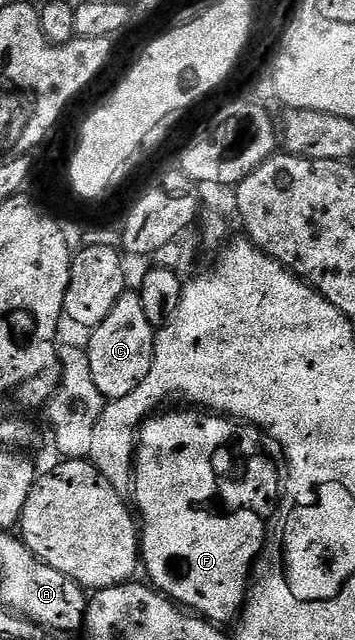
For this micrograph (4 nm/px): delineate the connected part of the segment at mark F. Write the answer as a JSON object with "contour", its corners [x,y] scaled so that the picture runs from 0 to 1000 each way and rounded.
{"contour":[[[566,639],[521,641],[532,642],[434,647],[397,663],[380,686],[369,780],[392,806],[392,873],[403,881],[403,892],[420,897],[417,909],[473,936],[563,961],[569,967],[589,969],[592,973],[654,975],[690,947],[718,881],[738,872],[741,864],[724,859],[724,855],[645,855],[634,842],[611,842],[611,830],[623,830],[623,836],[634,836],[634,830],[735,830],[735,817],[724,817],[713,805],[668,805],[668,811],[600,811],[600,805],[577,798],[577,780],[600,773],[589,711],[606,709],[614,692],[631,692],[639,670],[625,648],[580,645]]]}

